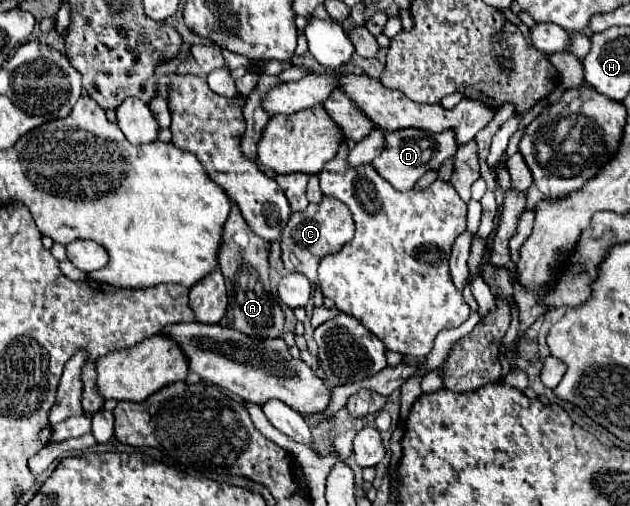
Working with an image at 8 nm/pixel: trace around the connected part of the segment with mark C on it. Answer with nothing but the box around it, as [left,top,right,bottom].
[281,196,355,284]

